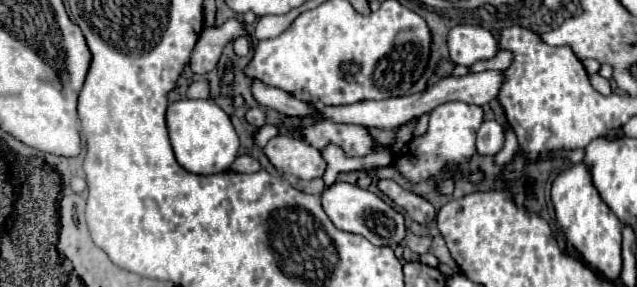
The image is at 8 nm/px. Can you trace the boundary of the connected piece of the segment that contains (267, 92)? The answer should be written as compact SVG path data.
M253 78L251 92L253 92L253 98L265 108L273 108L287 116L309 116L311 114L311 106L307 106L305 102L293 98L291 94L287 94L275 86L267 86L259 78Z

